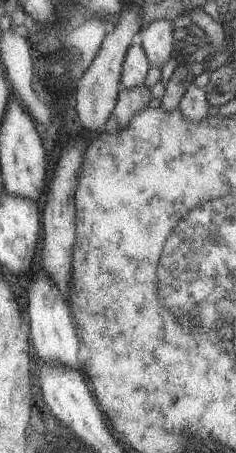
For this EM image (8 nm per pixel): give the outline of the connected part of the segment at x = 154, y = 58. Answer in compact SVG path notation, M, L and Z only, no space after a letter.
M157 18L139 32L142 37L141 46L143 46L145 54L147 54L150 66L162 68L171 58L171 51L176 46L173 39L175 29L171 22L171 20Z

